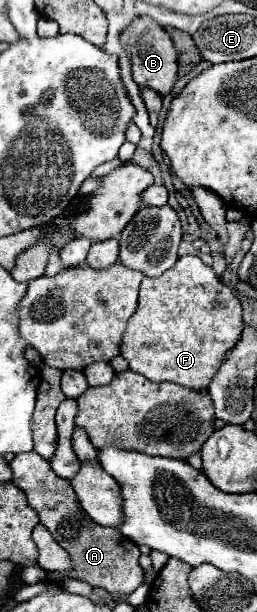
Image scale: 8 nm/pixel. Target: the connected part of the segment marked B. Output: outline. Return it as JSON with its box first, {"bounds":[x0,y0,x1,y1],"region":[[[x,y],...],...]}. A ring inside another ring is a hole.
{"bounds":[121,16,177,96],"region":[[[143,16],[137,18],[123,34],[121,34],[123,46],[131,52],[133,58],[133,78],[141,88],[151,88],[159,92],[161,96],[169,94],[177,82],[177,50],[173,46],[171,36],[151,18]]]}

